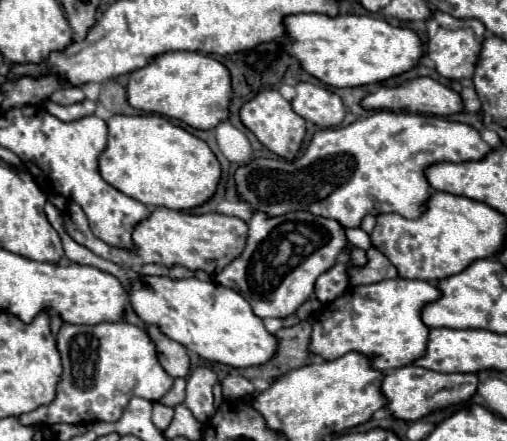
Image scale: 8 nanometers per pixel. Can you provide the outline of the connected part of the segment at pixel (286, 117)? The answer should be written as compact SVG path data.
M267 89L267 91L261 91L259 95L255 95L251 101L247 101L241 111L239 111L239 117L243 121L243 125L269 149L273 151L275 155L283 157L283 159L293 159L299 149L301 149L301 143L303 143L303 137L305 137L305 119L299 117L293 109L291 109L291 103L285 101L279 91L275 89Z

